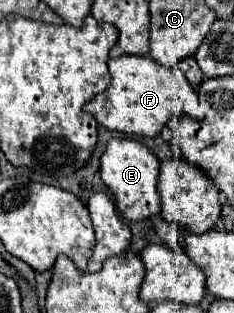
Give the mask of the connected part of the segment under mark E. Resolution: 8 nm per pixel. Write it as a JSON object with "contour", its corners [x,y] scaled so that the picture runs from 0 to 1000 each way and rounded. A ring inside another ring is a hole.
{"contour":[[[491,441],[449,466],[432,492],[432,569],[474,601],[500,671],[543,703],[620,703],[679,684],[688,626],[671,613],[671,562],[679,562],[679,511],[662,492],[611,466],[594,447],[560,441]]]}

